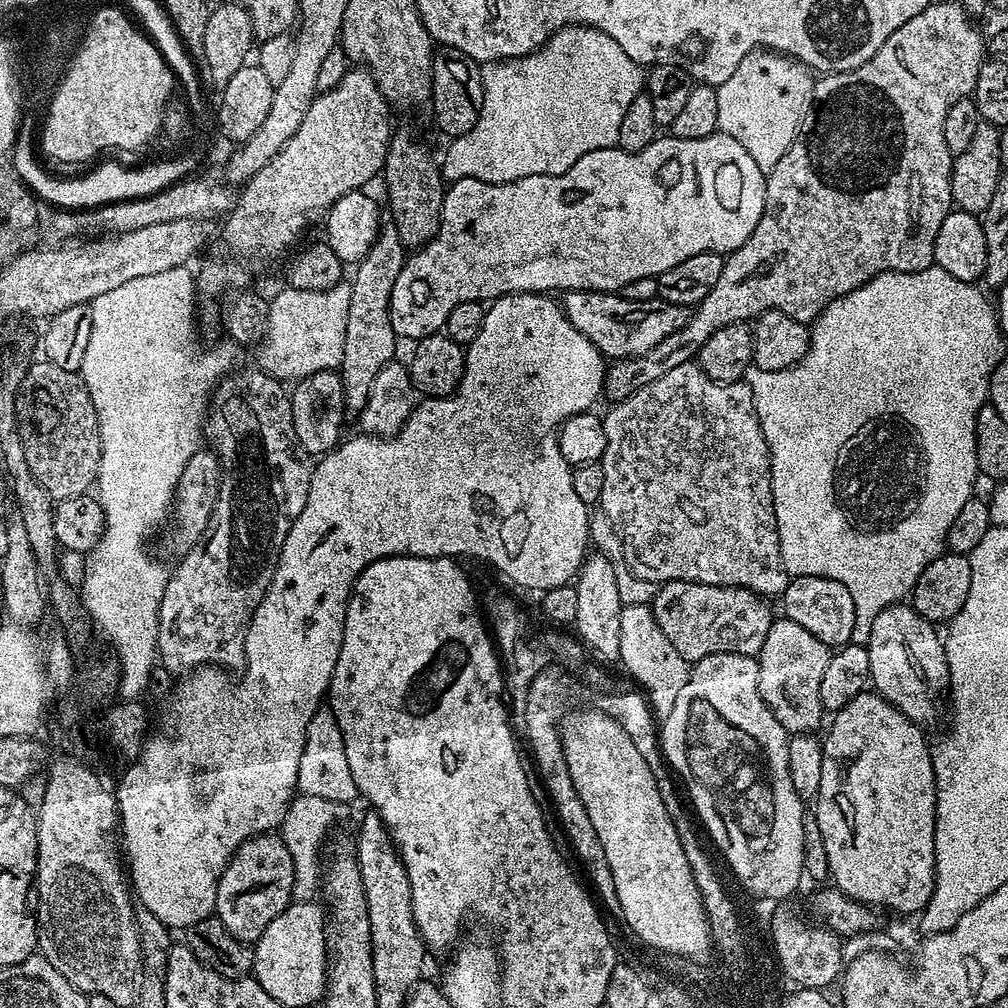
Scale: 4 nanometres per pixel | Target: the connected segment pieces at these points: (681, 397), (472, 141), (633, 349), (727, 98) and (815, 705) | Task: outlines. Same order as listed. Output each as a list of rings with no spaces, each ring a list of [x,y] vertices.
[[[689,362],[682,366],[674,366],[674,370],[666,370],[662,378],[654,378],[637,392],[630,393],[622,401],[613,403],[608,413],[603,413],[606,430],[606,454],[600,461],[604,477],[602,478],[602,498],[599,511],[604,511],[606,519],[612,523],[616,536],[620,539],[620,548],[624,551],[624,560],[628,568],[640,580],[649,580],[652,586],[668,583],[669,580],[682,582],[698,582],[710,586],[726,586],[727,588],[745,588],[765,598],[783,597],[790,579],[782,562],[780,543],[778,542],[778,526],[772,505],[772,475],[770,474],[770,454],[766,446],[766,438],[760,429],[760,419],[754,406],[754,398],[750,386],[743,382],[723,384],[711,380],[701,370],[699,363]]]
[[[570,24],[566,28],[560,28],[553,36],[549,36],[548,41],[541,48],[537,48],[535,52],[525,56],[516,56],[512,60],[494,60],[485,63],[481,67],[480,73],[484,79],[484,97],[482,98],[482,110],[478,114],[478,122],[474,122],[474,130],[455,137],[449,143],[452,145],[449,146],[444,160],[442,156],[442,175],[448,182],[460,180],[465,176],[466,178],[478,178],[487,184],[505,184],[527,176],[562,174],[566,170],[570,170],[570,166],[574,166],[574,162],[578,162],[578,158],[582,158],[582,154],[590,154],[590,150],[617,147],[618,129],[622,126],[622,118],[626,114],[626,109],[629,108],[630,102],[634,102],[634,98],[641,95],[646,88],[645,69],[636,64],[634,58],[630,58],[630,54],[626,54],[626,50],[622,50],[622,46],[618,46],[618,42],[614,42],[614,38],[610,38],[610,34],[597,28],[590,28],[587,24]]]
[[[570,292],[563,293],[562,307],[566,318],[574,322],[578,334],[590,338],[594,346],[606,358],[613,361],[630,360],[641,356],[678,330],[686,326],[689,309],[671,304],[659,298],[646,302],[630,302],[614,292]]]
[[[757,50],[746,54],[726,82],[715,85],[718,98],[718,129],[734,142],[739,142],[746,154],[758,162],[764,173],[778,166],[782,154],[790,150],[794,138],[812,106],[813,69],[800,60],[775,50]]]
[[[787,618],[773,619],[770,634],[766,634],[766,642],[762,642],[758,657],[756,685],[766,706],[770,706],[770,710],[788,733],[815,733],[820,719],[825,719],[820,691],[822,674],[826,674],[826,666],[831,657],[829,645],[818,642],[818,638],[814,638],[810,630],[798,626],[798,622]]]

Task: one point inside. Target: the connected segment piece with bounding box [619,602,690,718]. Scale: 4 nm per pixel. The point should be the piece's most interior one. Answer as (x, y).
(646, 653)

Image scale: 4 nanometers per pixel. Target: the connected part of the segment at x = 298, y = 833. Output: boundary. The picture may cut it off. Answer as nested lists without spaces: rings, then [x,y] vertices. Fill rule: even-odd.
[[[297,795],[288,805],[283,822],[280,823],[278,834],[290,850],[290,859],[294,862],[294,890],[292,899],[296,902],[312,902],[317,899],[322,888],[322,856],[324,839],[328,831],[336,824],[336,819],[346,812],[345,805],[326,801],[324,798],[314,798]]]

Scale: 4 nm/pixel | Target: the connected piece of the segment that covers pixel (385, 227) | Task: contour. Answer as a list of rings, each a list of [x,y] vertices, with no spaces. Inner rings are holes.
[[[390,218],[379,221],[379,228],[369,252],[355,265],[356,273],[350,276],[350,314],[346,314],[346,346],[342,346],[342,362],[338,369],[342,378],[344,406],[349,413],[358,414],[366,406],[366,398],[370,394],[370,385],[374,382],[374,374],[382,370],[382,366],[393,363],[398,345],[398,337],[390,322],[390,294],[394,290],[394,282],[402,270],[406,259],[406,249],[402,238],[398,238],[398,226]]]

